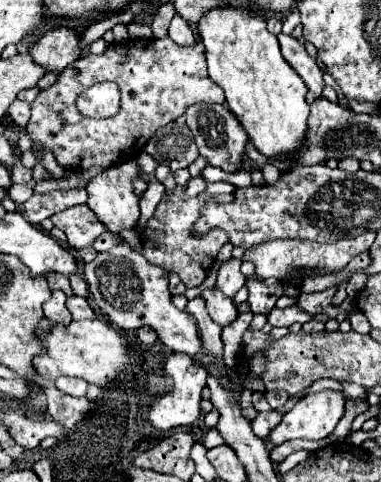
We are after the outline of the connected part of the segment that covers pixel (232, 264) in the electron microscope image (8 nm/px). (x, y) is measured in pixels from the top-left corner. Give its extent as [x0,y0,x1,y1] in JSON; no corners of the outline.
[216,259,246,297]

